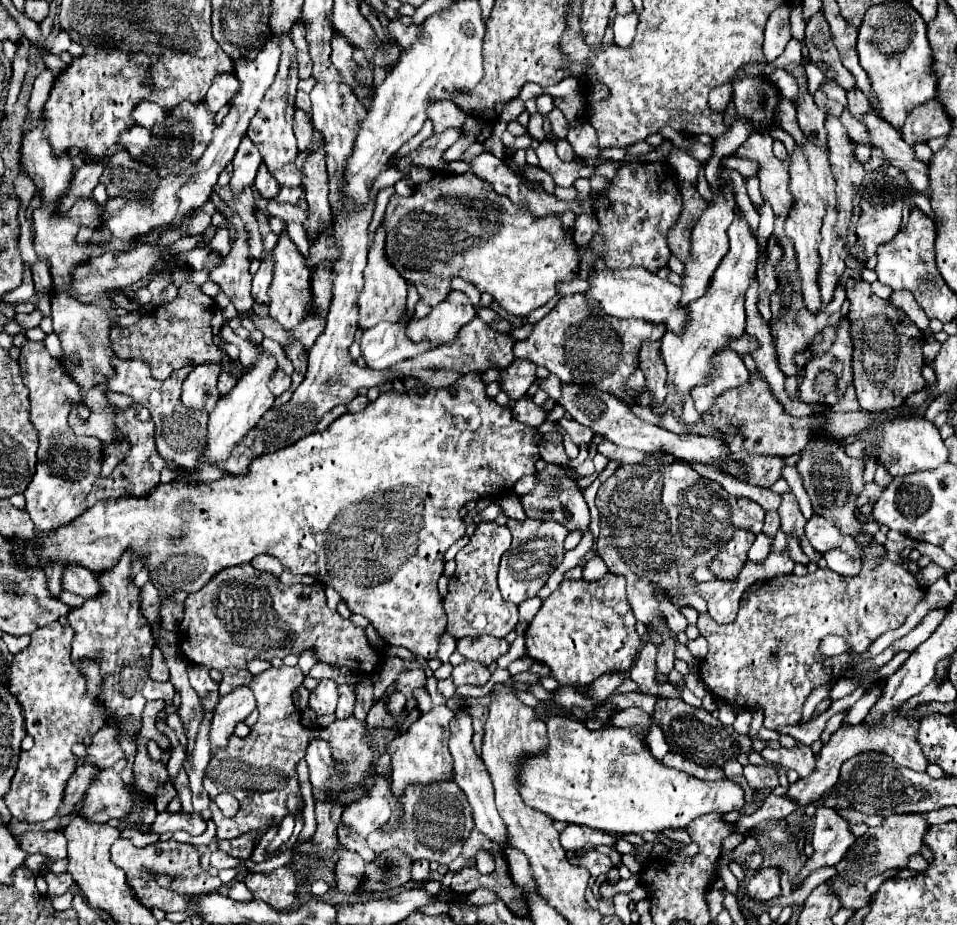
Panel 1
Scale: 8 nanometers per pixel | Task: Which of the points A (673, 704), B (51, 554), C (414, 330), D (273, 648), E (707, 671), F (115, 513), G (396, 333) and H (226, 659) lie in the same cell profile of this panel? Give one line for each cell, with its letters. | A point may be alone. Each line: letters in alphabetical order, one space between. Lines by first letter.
A
B F
C
D H
E
G

